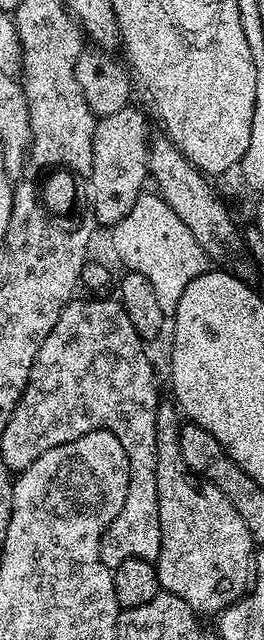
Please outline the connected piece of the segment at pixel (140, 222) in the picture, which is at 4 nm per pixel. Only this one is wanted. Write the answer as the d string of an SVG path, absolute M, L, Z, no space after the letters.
M144 192L125 218L113 225L110 241L117 247L129 269L150 276L156 286L160 304L168 312L174 308L174 302L180 300L188 283L206 272L210 266L209 256L196 242L188 226L185 226L161 196L152 192Z

